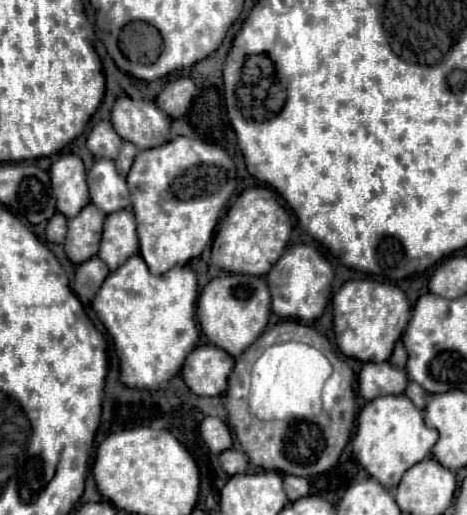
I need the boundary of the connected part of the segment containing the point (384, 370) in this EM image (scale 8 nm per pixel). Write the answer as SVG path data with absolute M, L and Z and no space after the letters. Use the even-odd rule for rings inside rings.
M366 362L358 374L358 392L364 400L374 400L382 394L402 394L408 386L406 370L390 362Z

